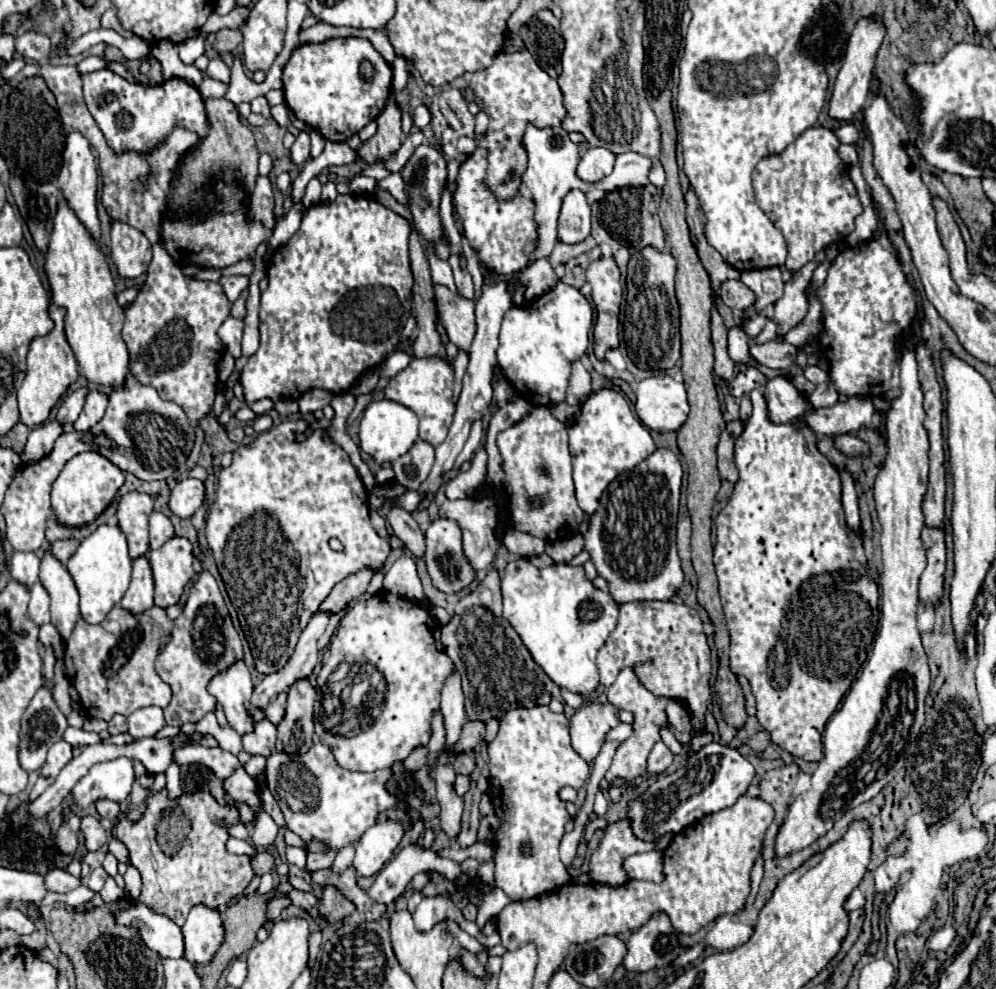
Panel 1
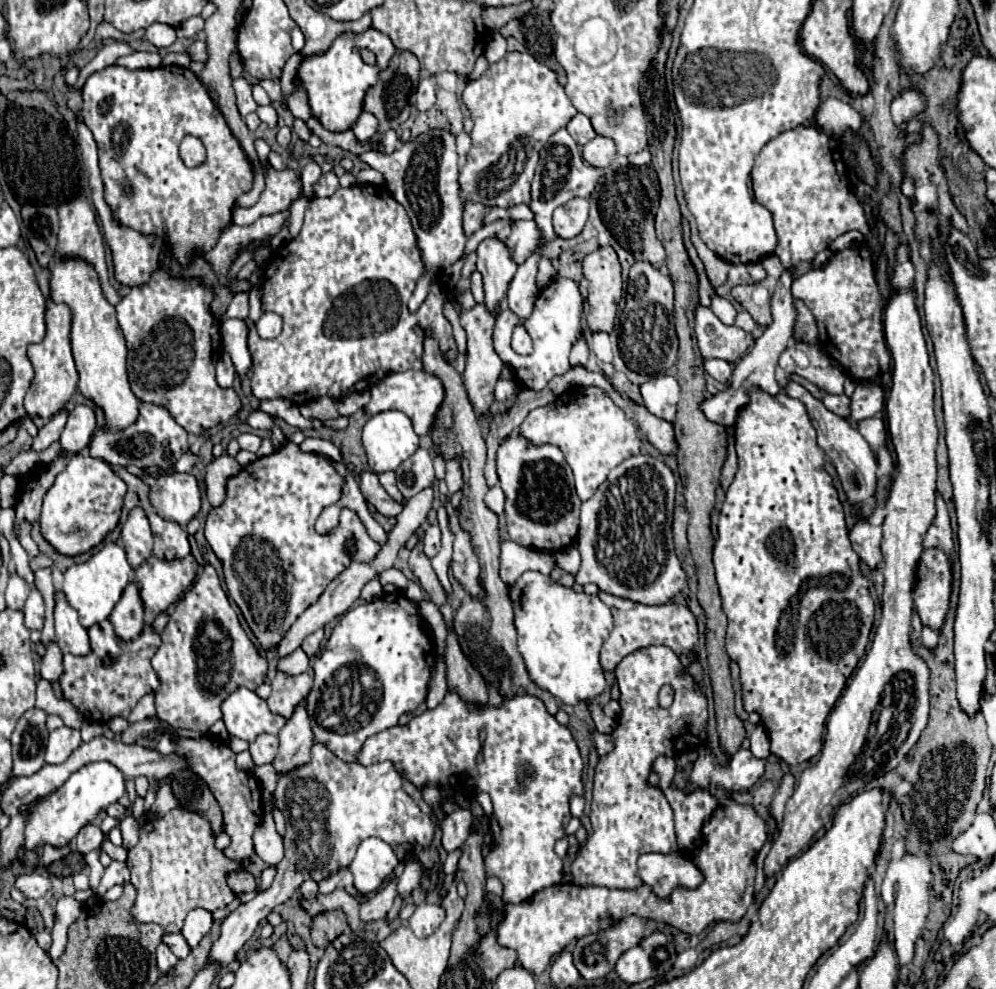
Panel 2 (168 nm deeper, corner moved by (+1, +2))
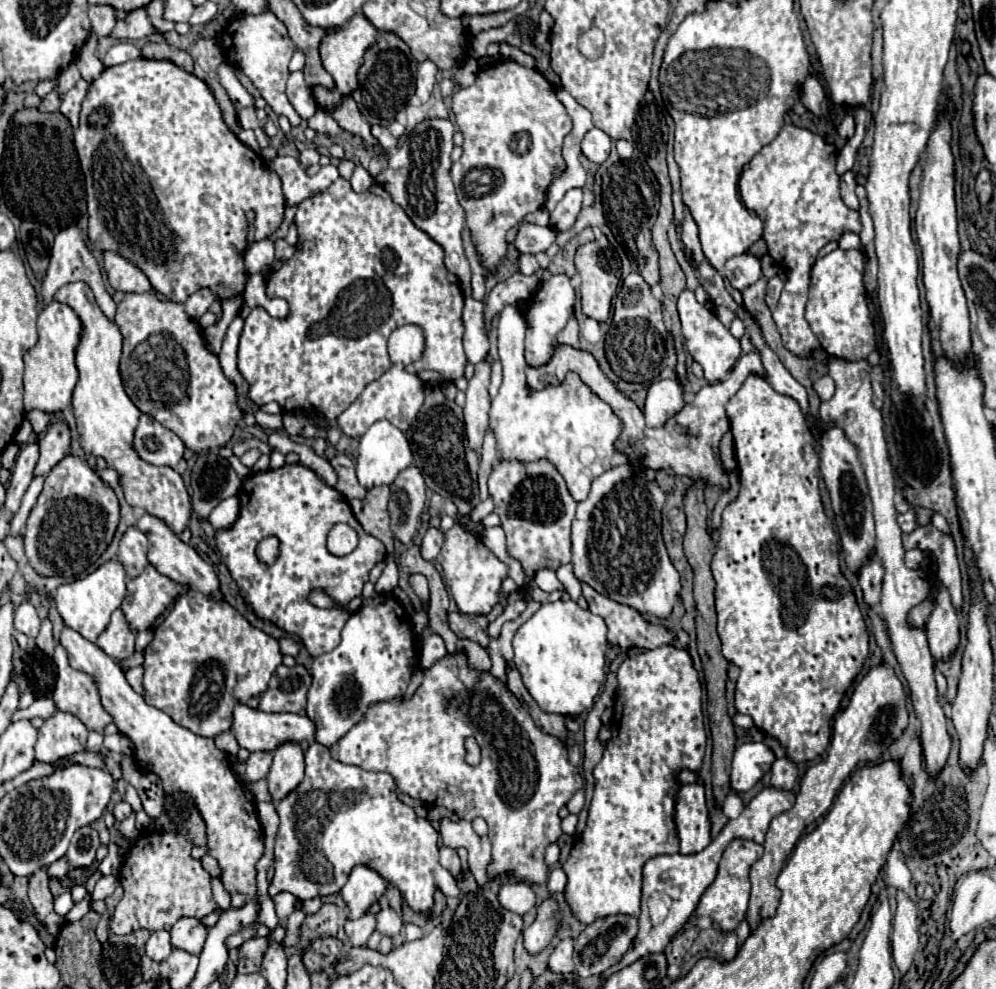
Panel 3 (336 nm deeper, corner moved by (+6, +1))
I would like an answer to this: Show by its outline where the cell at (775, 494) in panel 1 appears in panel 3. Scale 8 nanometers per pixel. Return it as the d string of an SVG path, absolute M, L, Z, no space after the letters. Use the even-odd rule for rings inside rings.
M749 374L745 378L743 386L739 388L739 392L727 402L725 410L727 410L727 416L731 422L731 434L735 438L735 456L737 456L737 464L739 464L741 492L739 492L737 500L731 502L723 510L723 524L719 528L717 552L711 562L711 570L713 570L715 582L717 582L717 588L715 588L715 604L717 604L717 616L719 616L717 632L719 632L719 638L723 644L723 656L741 668L737 690L735 690L737 712L751 716L759 730L777 738L787 748L787 756L791 760L807 762L807 760L813 760L815 756L823 754L825 748L829 746L833 714L841 708L841 700L843 700L845 692L851 688L853 680L857 678L857 674L861 672L861 668L867 660L869 634L867 634L867 626L861 616L861 610L855 602L853 590L841 574L839 538L835 534L833 522L823 512L823 504L821 504L821 496L819 496L819 456L813 448L813 436L811 436L809 424L807 424L799 404L793 398L775 392L763 376Z

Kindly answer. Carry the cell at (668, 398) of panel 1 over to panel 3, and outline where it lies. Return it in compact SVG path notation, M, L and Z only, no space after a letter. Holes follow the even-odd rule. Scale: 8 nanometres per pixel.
M659 380L651 384L645 400L647 426L663 426L685 406L685 392L677 380Z

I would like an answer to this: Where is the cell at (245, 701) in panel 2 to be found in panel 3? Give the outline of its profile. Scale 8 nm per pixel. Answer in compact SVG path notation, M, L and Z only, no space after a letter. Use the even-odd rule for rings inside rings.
M241 702L235 704L233 710L233 732L241 748L247 748L249 752L273 752L285 742L295 742L311 744L315 740L315 724L309 720L305 714L267 714L257 708L249 708Z

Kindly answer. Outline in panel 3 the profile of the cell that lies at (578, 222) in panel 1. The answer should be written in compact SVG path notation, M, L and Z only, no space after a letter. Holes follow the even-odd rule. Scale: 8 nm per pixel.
M573 188L565 192L561 202L557 202L555 210L551 212L551 228L557 232L569 230L577 220L577 214L581 210L581 200L583 200L581 188Z

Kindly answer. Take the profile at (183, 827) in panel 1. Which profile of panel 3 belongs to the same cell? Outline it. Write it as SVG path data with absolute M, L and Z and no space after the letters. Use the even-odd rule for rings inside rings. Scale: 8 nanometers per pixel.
M151 832L141 836L139 844L131 848L119 874L125 896L111 918L111 930L115 934L131 934L139 928L171 930L183 916L203 918L217 908L209 884L211 876L203 870L199 860L191 858L191 848L193 844L183 834Z

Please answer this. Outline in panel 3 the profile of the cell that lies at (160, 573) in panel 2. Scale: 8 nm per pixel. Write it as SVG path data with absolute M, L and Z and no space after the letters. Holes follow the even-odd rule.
M147 564L147 568L135 580L127 580L127 596L121 604L121 612L131 632L151 628L155 618L165 612L179 592L181 584L157 572L151 564Z

